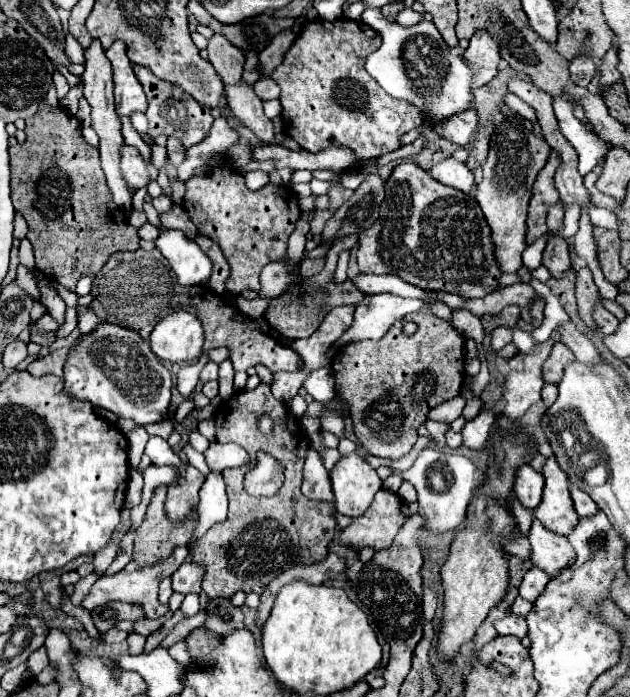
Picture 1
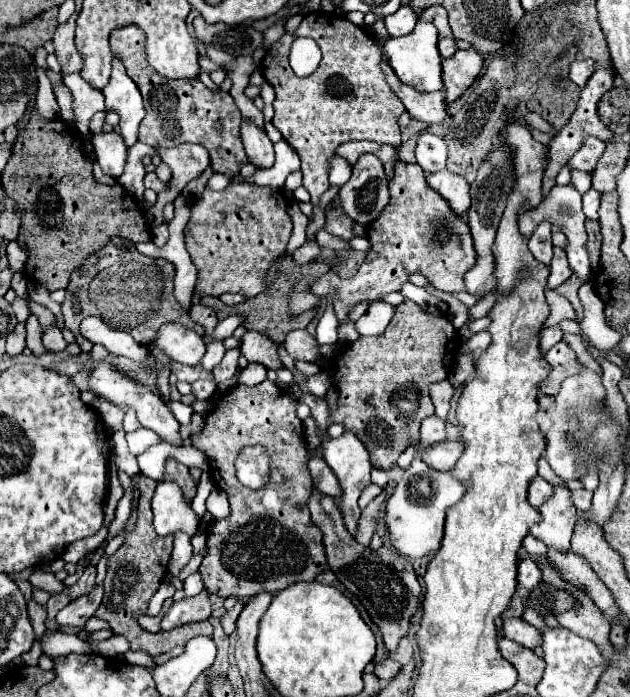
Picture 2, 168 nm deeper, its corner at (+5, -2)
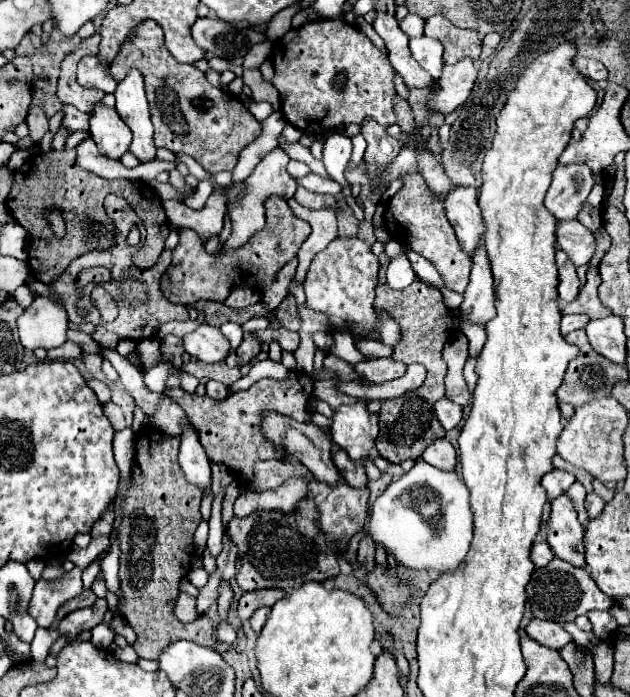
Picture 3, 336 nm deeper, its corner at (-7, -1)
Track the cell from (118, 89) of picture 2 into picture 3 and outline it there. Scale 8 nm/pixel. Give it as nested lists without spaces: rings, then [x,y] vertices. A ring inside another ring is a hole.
[[[130,71],[116,89],[116,111],[122,121],[132,129],[134,139],[130,143],[130,153],[138,157],[140,163],[156,159],[156,147],[152,141],[152,121],[150,109],[144,93],[144,79],[140,71]]]

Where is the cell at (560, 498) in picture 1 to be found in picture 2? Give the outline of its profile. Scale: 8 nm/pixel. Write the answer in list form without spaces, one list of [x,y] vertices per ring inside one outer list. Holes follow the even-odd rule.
[[[556,486],[550,500],[540,508],[540,522],[530,528],[530,534],[542,540],[546,546],[558,550],[570,550],[570,538],[576,524],[576,508],[570,500],[570,492],[564,486]]]

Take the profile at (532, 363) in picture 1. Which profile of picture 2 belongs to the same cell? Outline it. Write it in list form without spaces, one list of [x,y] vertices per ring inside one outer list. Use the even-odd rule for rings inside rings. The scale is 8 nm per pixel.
[[[550,326],[540,332],[540,352],[548,352],[556,342],[562,340],[560,326]]]

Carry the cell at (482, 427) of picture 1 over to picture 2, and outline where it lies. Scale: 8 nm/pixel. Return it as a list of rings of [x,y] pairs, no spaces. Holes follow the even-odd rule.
[[[446,440],[446,442],[432,444],[430,448],[426,448],[422,452],[422,460],[426,464],[430,464],[430,468],[434,468],[434,470],[448,472],[458,462],[458,456],[462,454],[462,450],[464,450],[464,444],[460,440],[454,440],[454,442]]]

